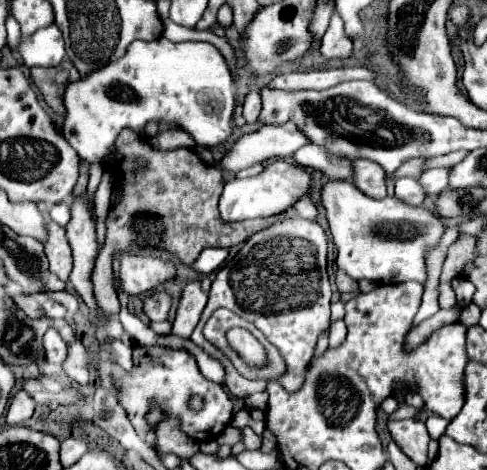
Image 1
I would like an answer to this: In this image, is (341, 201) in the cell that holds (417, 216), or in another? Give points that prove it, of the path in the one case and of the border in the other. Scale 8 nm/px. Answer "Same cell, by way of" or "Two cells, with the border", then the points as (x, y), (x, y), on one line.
Same cell, by way of (379, 213)

